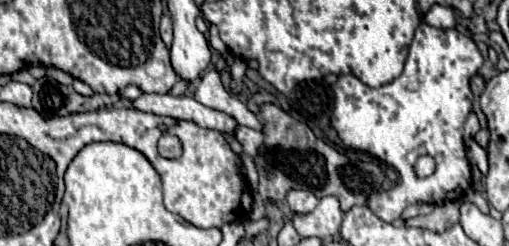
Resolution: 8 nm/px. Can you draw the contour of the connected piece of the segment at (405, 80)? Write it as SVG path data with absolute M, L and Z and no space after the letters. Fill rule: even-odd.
M420 23L410 43L406 69L398 79L372 89L354 75L340 75L332 85L336 103L330 121L342 143L372 153L400 173L400 183L396 187L373 193L368 199L368 207L382 221L394 223L412 203L458 201L470 187L470 163L462 133L464 121L472 111L470 79L478 73L482 63L482 53L472 37L456 29L444 31ZM424 153L434 157L436 171L422 179L416 175L414 163Z

